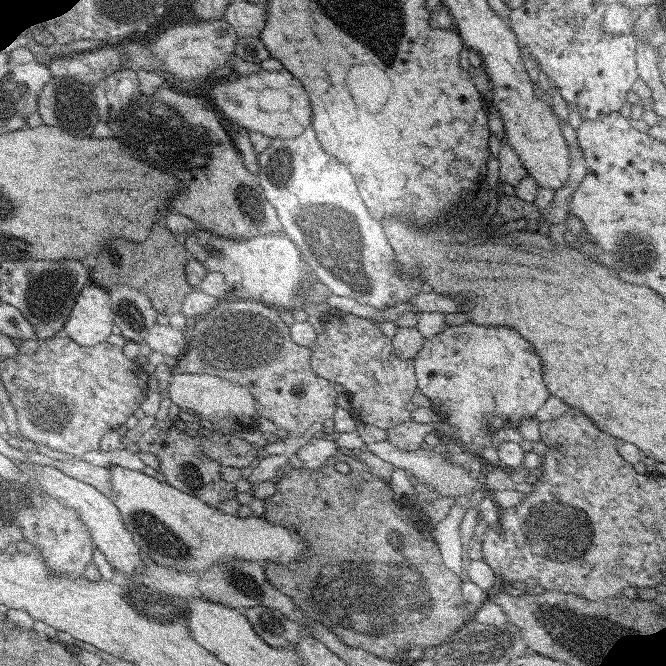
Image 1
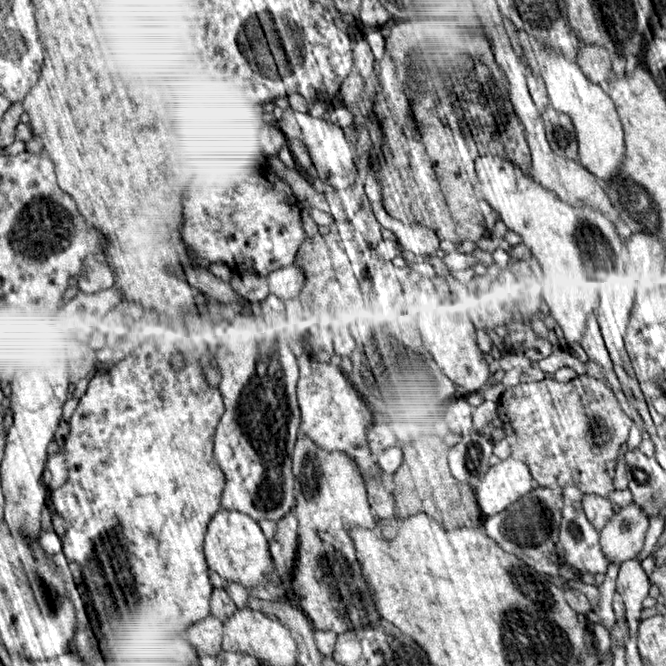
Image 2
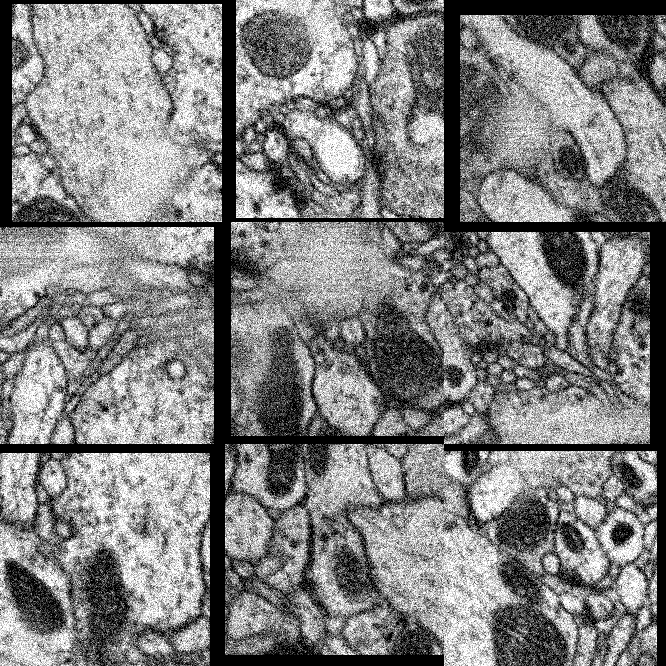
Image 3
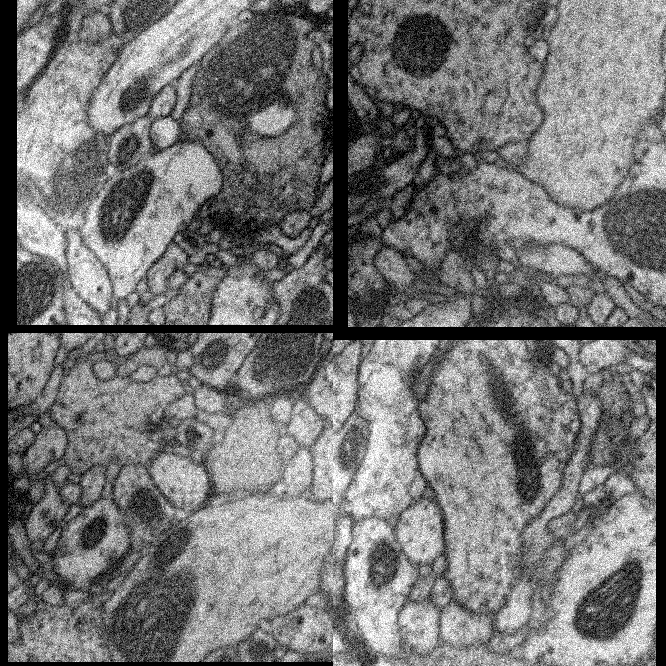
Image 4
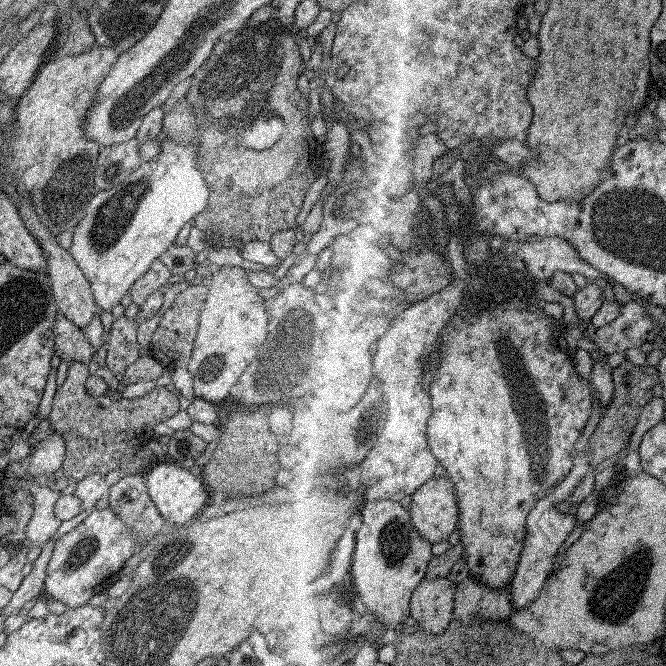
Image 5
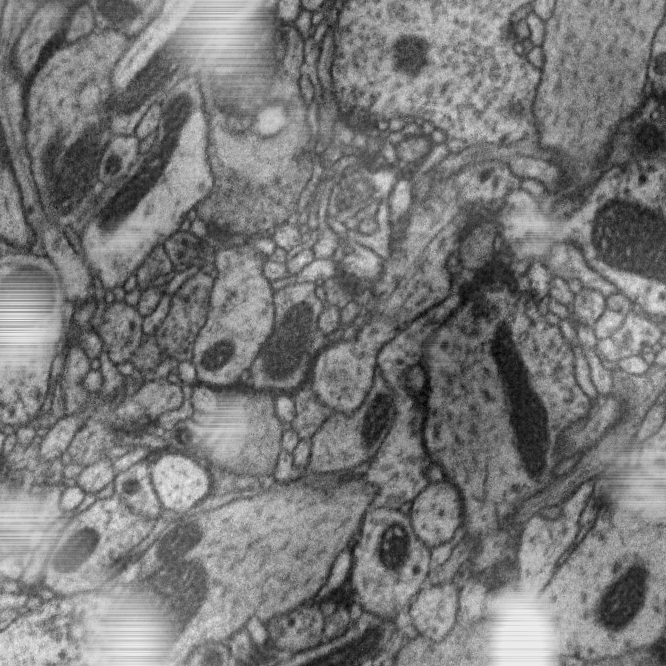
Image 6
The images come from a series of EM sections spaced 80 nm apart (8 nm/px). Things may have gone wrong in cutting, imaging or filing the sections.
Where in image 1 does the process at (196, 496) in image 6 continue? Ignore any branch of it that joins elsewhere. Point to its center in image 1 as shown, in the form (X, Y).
(90, 321)

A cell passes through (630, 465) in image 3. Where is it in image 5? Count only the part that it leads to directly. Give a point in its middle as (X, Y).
(48, 458)

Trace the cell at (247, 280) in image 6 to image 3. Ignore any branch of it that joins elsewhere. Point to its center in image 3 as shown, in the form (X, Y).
(444, 359)

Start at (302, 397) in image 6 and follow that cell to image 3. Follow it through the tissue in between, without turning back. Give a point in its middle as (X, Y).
(391, 425)

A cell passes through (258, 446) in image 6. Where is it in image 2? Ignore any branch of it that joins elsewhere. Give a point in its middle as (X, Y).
(423, 483)

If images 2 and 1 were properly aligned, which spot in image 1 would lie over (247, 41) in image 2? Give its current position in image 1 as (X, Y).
(577, 517)

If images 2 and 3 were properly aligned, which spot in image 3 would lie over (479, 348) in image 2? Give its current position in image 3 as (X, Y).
(472, 357)

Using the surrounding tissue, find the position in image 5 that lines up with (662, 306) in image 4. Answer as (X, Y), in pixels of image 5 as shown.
(648, 303)

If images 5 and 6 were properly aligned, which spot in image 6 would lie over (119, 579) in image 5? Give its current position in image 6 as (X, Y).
(120, 569)

